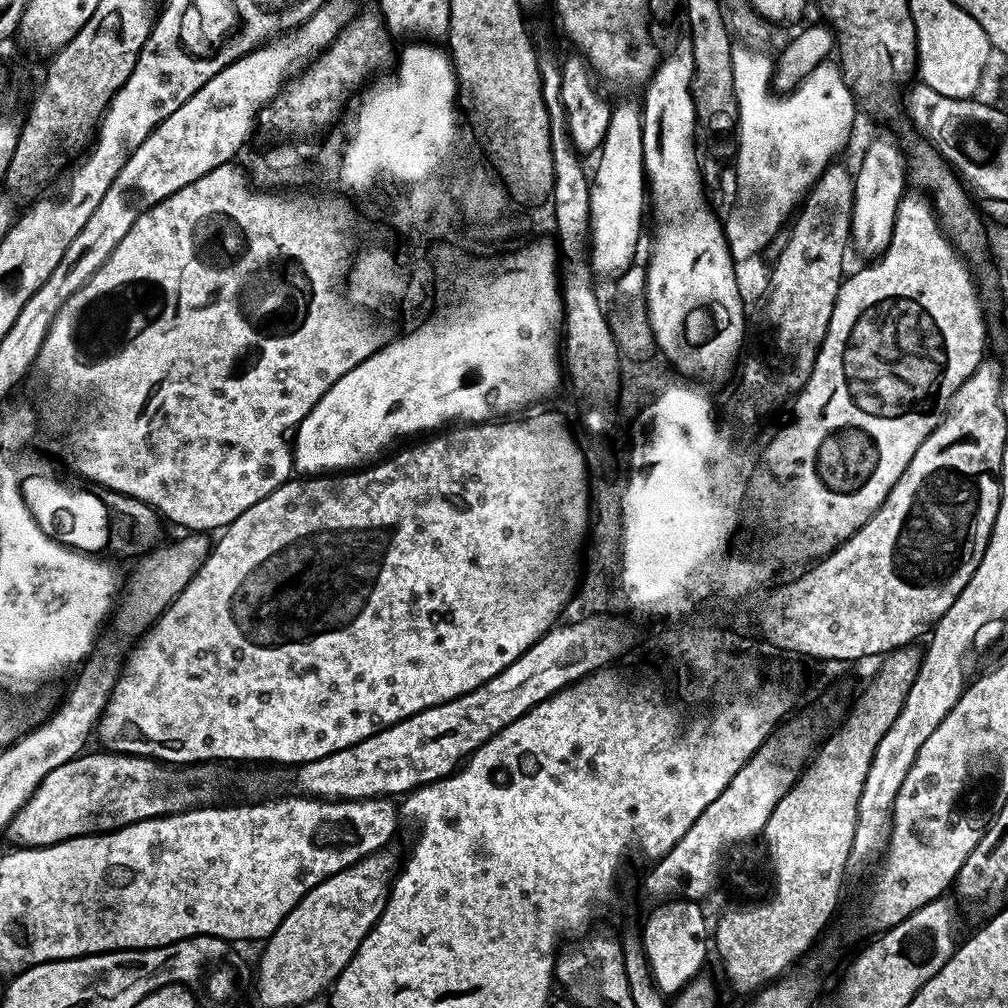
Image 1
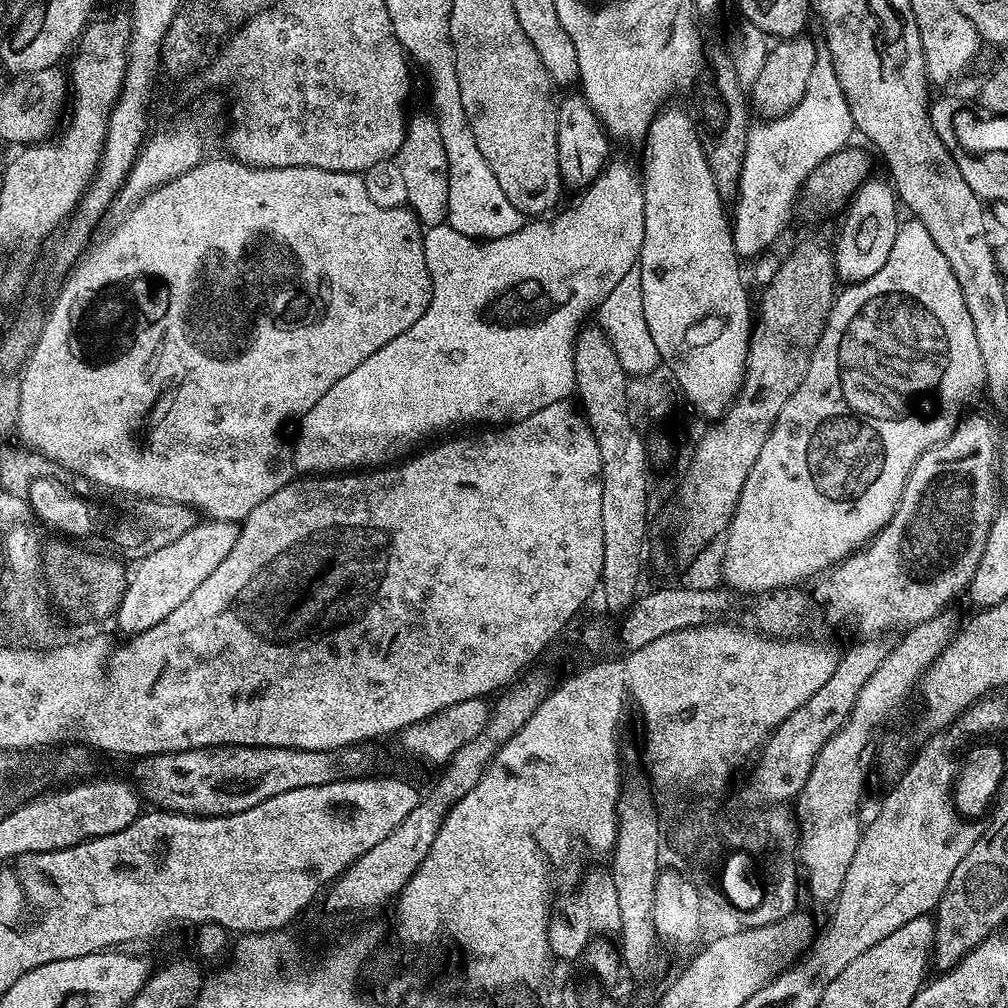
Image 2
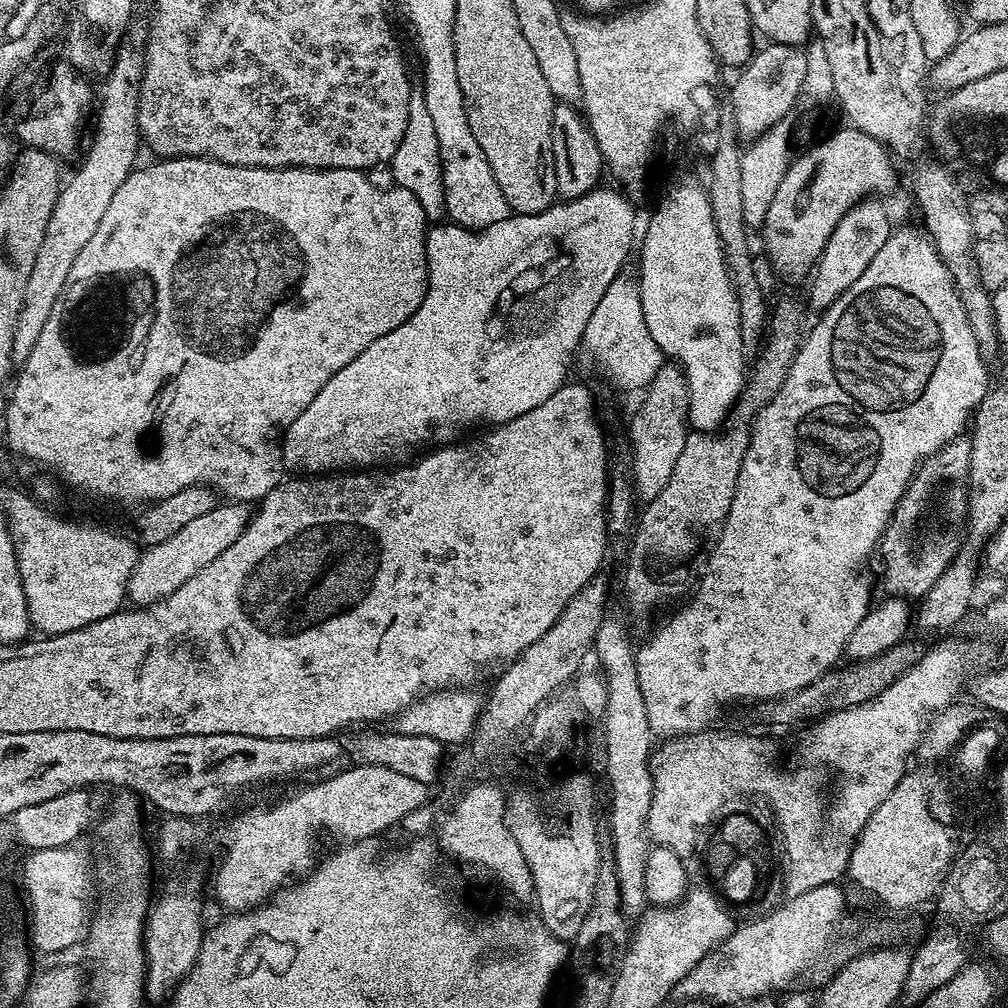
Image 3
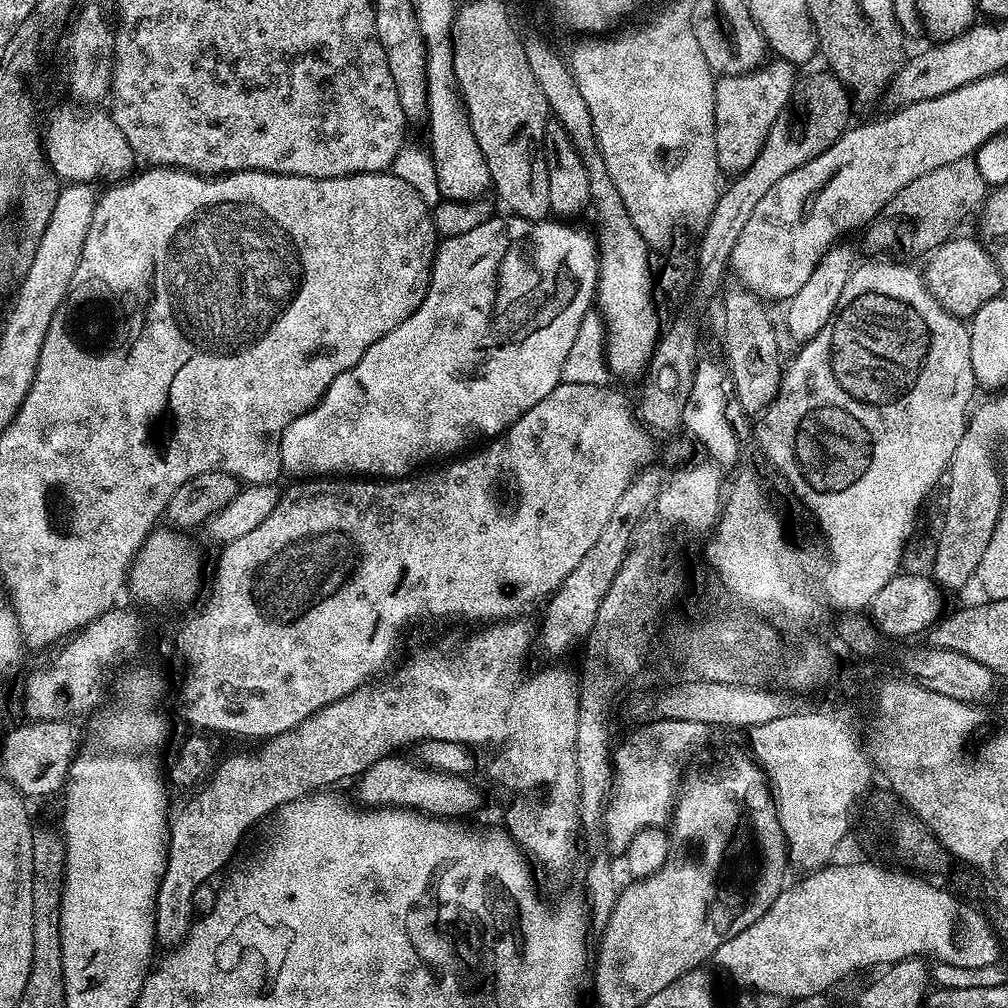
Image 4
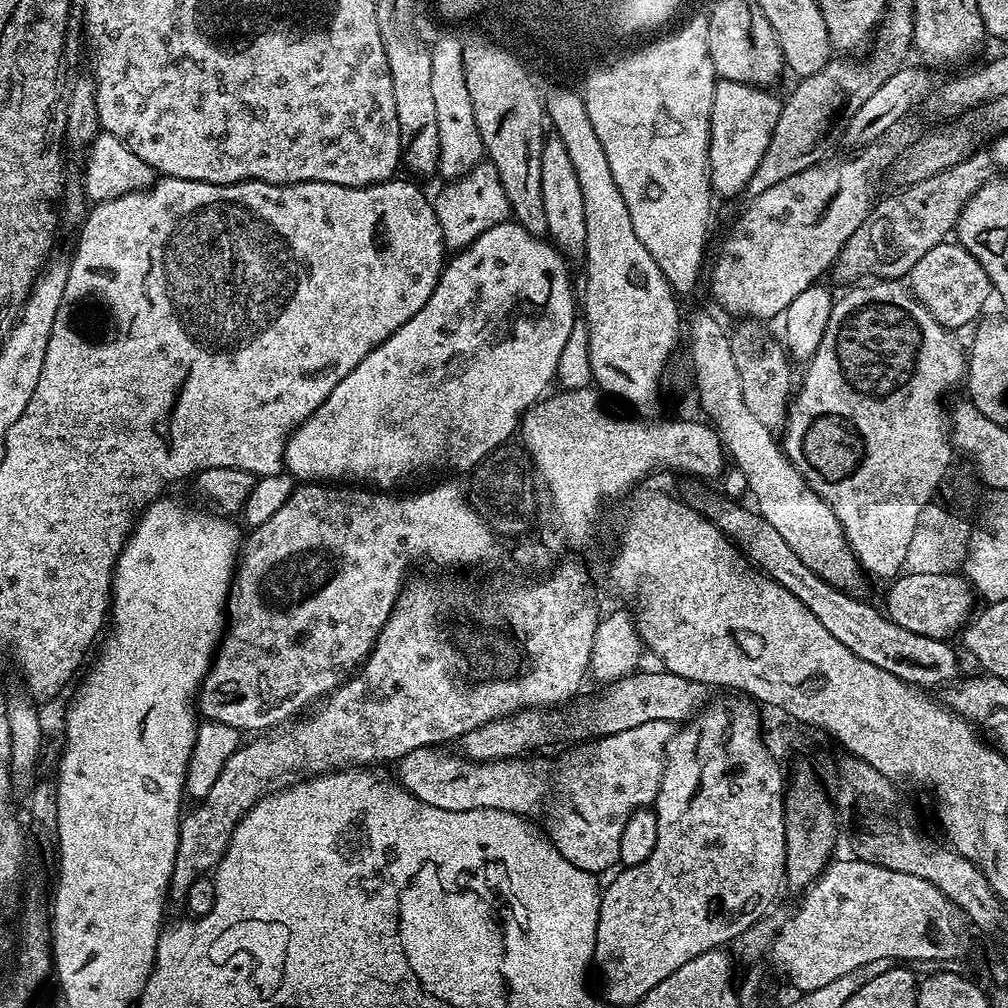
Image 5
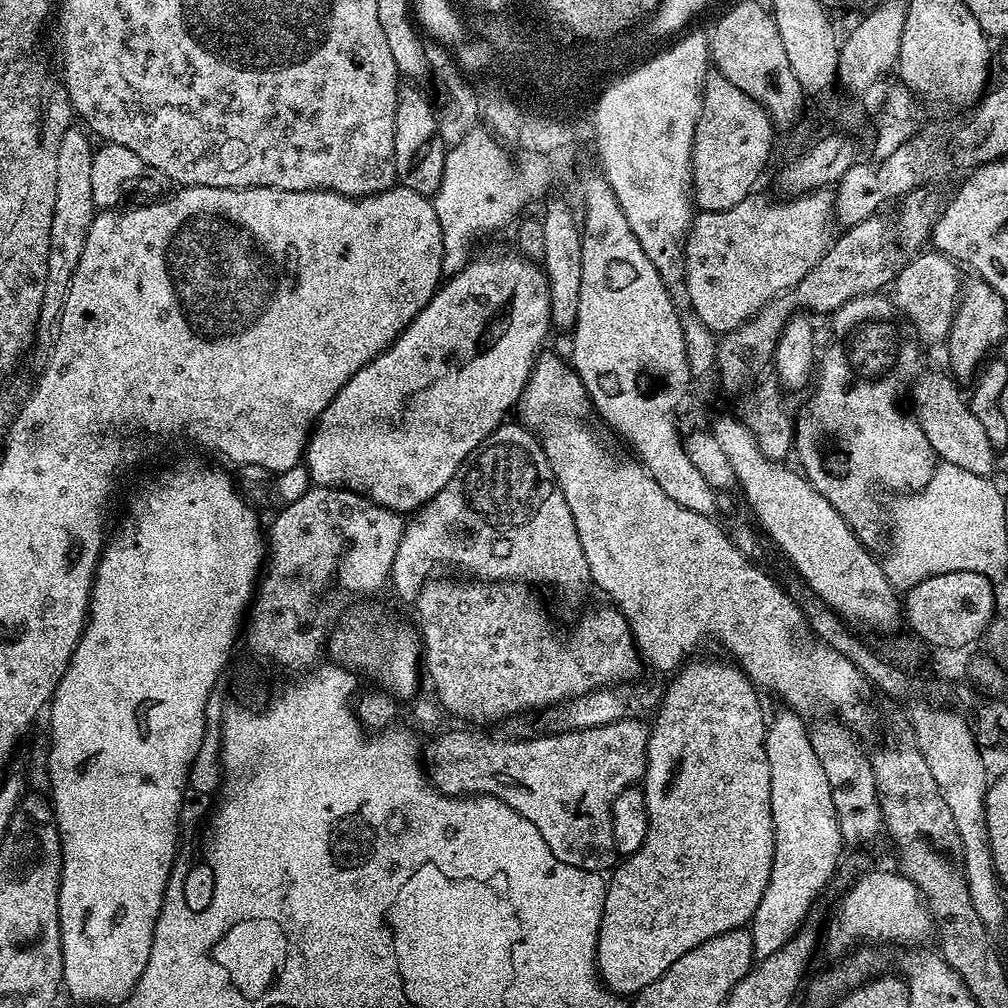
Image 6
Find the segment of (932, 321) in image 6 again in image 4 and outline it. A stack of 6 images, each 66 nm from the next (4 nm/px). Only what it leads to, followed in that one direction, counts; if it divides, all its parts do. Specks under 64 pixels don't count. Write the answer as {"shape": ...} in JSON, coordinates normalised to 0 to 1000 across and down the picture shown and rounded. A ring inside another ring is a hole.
{"shape":[[[943,236],[926,247],[919,266],[919,281],[931,301],[944,313],[964,314],[979,298],[993,293],[997,288],[998,275],[992,270],[983,249],[968,238]]]}

